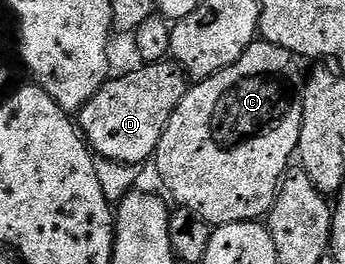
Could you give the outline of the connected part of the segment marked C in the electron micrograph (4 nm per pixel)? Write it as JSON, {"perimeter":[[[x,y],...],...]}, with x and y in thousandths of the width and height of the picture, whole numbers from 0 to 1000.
{"perimeter":[[[765,152],[733,159],[681,242],[646,258],[623,288],[580,299],[536,345],[519,409],[478,473],[455,549],[455,659],[490,716],[487,746],[516,784],[577,803],[588,833],[626,864],[684,841],[765,830],[791,792],[814,682],[852,610],[867,500],[878,485],[884,299],[861,254],[864,223],[838,189]]]}

